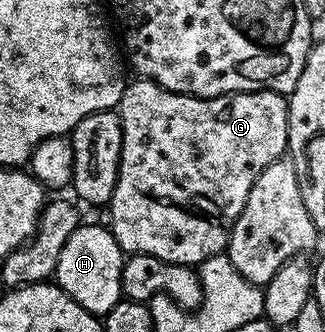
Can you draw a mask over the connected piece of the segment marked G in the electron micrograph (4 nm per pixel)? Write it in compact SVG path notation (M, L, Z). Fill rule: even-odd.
M136 78L125 87L118 105L122 122L122 154L118 182L114 186L114 194L110 211L112 221L110 227L118 246L126 254L144 253L154 258L164 259L167 263L199 266L203 260L211 256L221 255L227 249L228 239L232 233L238 214L242 214L242 206L246 206L246 198L250 198L250 190L254 182L258 182L258 174L270 166L270 162L281 159L288 150L288 101L278 92L232 92L229 96L190 96L186 92L171 92L158 86L152 80Z

